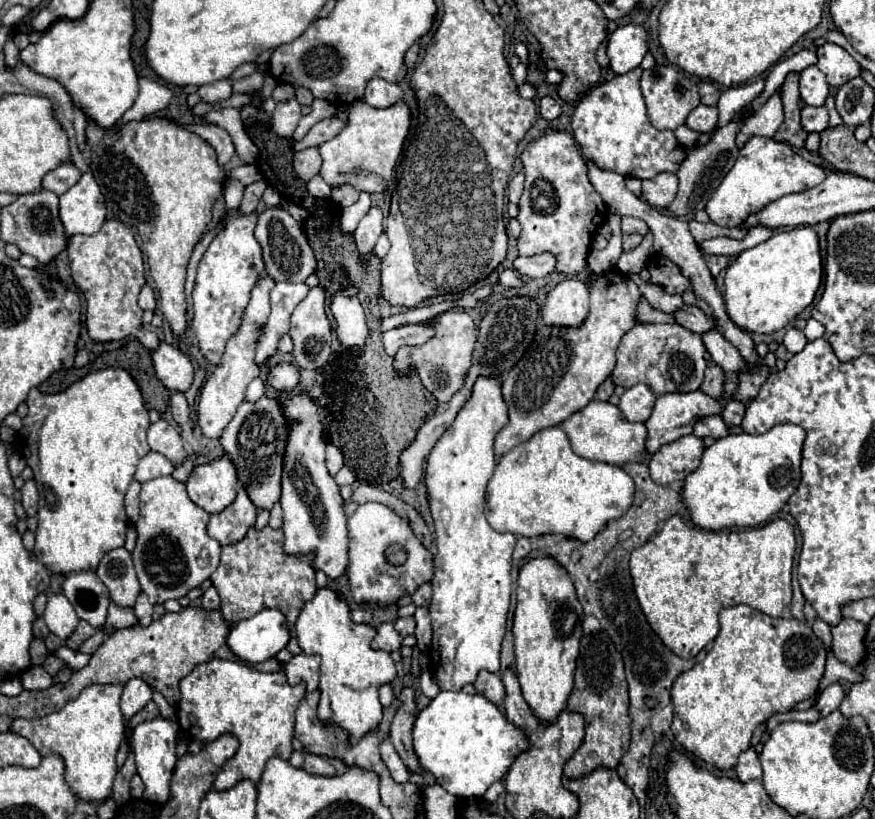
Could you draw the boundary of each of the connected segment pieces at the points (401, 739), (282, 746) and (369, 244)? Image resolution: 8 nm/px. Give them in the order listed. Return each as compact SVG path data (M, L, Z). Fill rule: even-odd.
M403 688L401 692L401 708L395 714L395 720L391 724L391 744L395 746L397 754L401 756L401 760L405 762L405 766L411 772L423 772L419 766L419 760L413 752L413 744L411 744L411 732L413 732L413 722L415 722L415 694L411 688Z
M215 658L207 664L195 666L185 678L181 678L179 688L181 702L177 706L177 720L189 738L213 742L223 734L231 734L239 740L237 754L215 778L215 788L219 792L233 788L241 780L251 780L257 784L267 760L273 756L289 760L293 752L291 740L295 710L305 698L305 688L287 684L283 672L265 674L247 664ZM191 726L197 730L197 734L191 734Z
M371 208L365 218L359 222L353 238L355 238L355 244L357 244L357 252L359 256L371 256L373 254L373 248L377 244L377 238L379 234L383 232L383 212L379 208Z

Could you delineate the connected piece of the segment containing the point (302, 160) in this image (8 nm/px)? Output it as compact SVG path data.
M307 148L301 152L295 152L293 156L293 170L297 172L299 180L309 182L311 178L315 178L319 174L321 168L321 156L317 148Z

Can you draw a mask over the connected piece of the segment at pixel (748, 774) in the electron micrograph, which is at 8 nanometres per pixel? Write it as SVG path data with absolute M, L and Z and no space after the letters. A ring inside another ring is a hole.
M747 748L745 752L741 752L735 770L737 770L737 778L739 778L741 782L753 780L753 778L761 780L761 774L763 774L763 772L761 772L761 762L759 762L757 752L755 752L753 748Z

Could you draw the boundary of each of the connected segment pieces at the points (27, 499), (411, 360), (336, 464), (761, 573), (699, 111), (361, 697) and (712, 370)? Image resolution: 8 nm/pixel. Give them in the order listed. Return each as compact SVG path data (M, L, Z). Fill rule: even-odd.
M27 480L25 486L21 488L23 492L23 508L27 512L27 516L35 516L37 514L37 488L33 480Z
M441 312L435 318L425 322L435 330L435 334L423 346L403 346L399 360L403 360L403 370L413 368L415 374L421 378L423 386L439 400L449 402L449 398L461 390L467 370L471 366L471 354L477 338L477 326L467 312Z
M331 442L327 444L327 470L335 476L343 468L343 454L333 446Z
M673 516L647 544L631 552L629 574L633 578L639 606L653 628L673 654L681 658L695 658L719 632L719 610L747 604L759 612L779 618L781 610L791 602L791 564L795 554L795 534L787 520L779 518L763 526L745 530L707 532L687 526L681 516Z
M699 104L687 118L687 126L691 130L697 130L697 132L703 132L703 134L709 134L717 128L717 118L719 118L719 110L717 106L705 106L705 104Z
M321 588L315 598L305 604L295 624L295 634L305 654L321 656L321 700L319 720L339 726L349 736L349 744L357 744L367 732L379 728L383 706L379 702L379 686L395 680L397 670L389 652L371 650L375 628L355 624L349 618L349 606L337 598L333 590Z
M717 364L709 366L705 370L705 380L701 384L701 392L705 392L707 396L711 396L715 400L721 398L721 394L723 394L723 380L725 380L725 372Z

